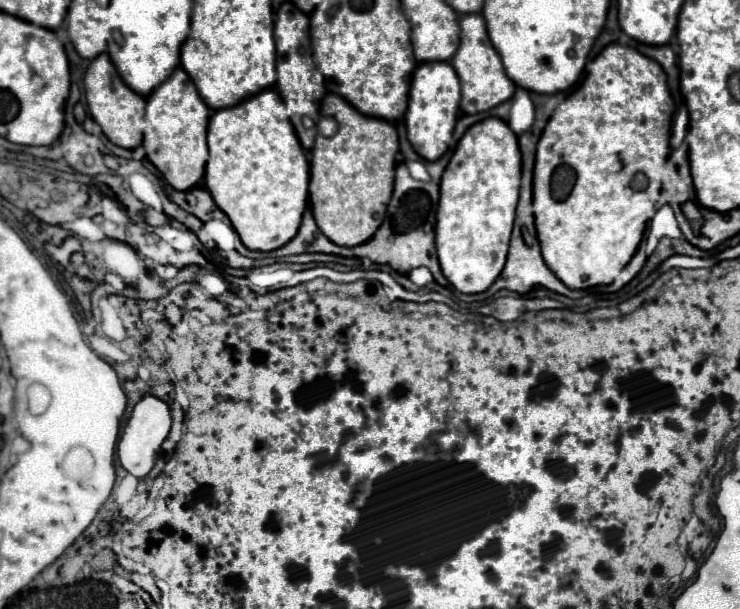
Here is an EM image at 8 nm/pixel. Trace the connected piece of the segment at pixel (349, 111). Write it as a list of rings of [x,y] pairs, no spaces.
[[[327,94],[327,98],[323,98],[321,114],[335,118],[339,124],[339,130],[331,138],[317,136],[317,140],[315,140],[313,158],[311,158],[311,182],[309,182],[311,210],[313,210],[317,226],[331,242],[335,242],[339,246],[359,246],[359,244],[367,242],[381,226],[385,212],[387,212],[389,198],[393,194],[395,154],[399,150],[397,130],[387,120],[367,118],[367,116],[355,112],[355,108],[351,104],[347,104],[343,98],[339,98],[337,94]]]

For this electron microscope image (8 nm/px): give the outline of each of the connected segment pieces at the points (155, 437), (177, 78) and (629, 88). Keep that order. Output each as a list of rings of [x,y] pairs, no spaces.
[[[151,394],[143,396],[143,400],[133,408],[133,414],[131,414],[131,418],[129,418],[129,422],[123,430],[123,436],[121,436],[119,444],[117,444],[119,464],[131,476],[135,476],[139,480],[145,478],[153,470],[153,466],[159,458],[159,448],[161,448],[163,440],[167,438],[169,428],[171,428],[171,410],[169,410],[169,406],[163,400],[159,400]]]
[[[177,68],[151,96],[147,96],[147,130],[143,136],[143,148],[151,164],[175,190],[187,192],[195,188],[205,174],[205,166],[209,162],[207,136],[210,117],[210,108],[201,100],[195,84],[181,68]]]
[[[609,44],[589,62],[577,90],[555,108],[537,144],[533,212],[543,258],[565,286],[579,290],[611,284],[631,260],[641,240],[645,238],[647,242],[649,224],[655,212],[661,210],[657,210],[659,190],[667,188],[667,182],[681,178],[683,171],[679,167],[690,173],[687,156],[681,162],[670,157],[683,151],[669,144],[674,111],[663,68],[635,48],[619,44]]]

